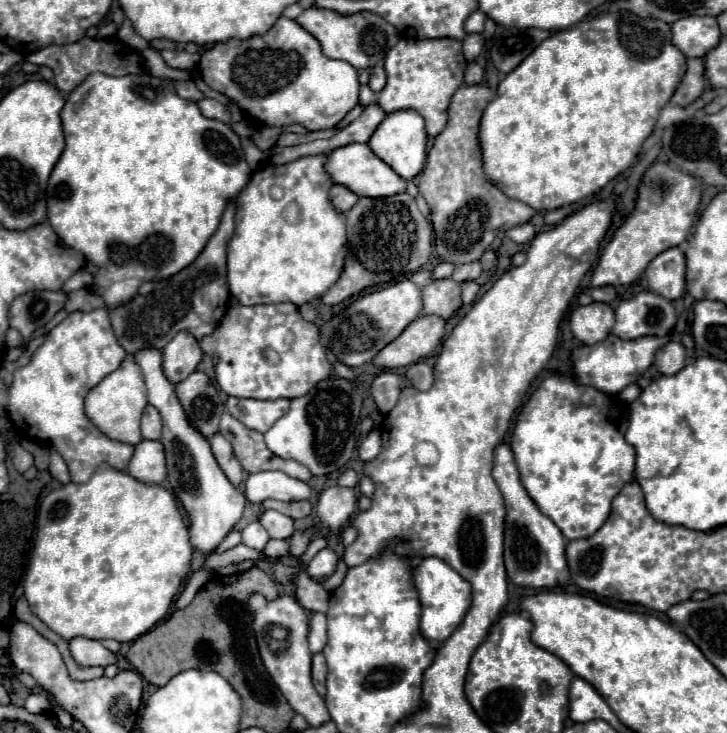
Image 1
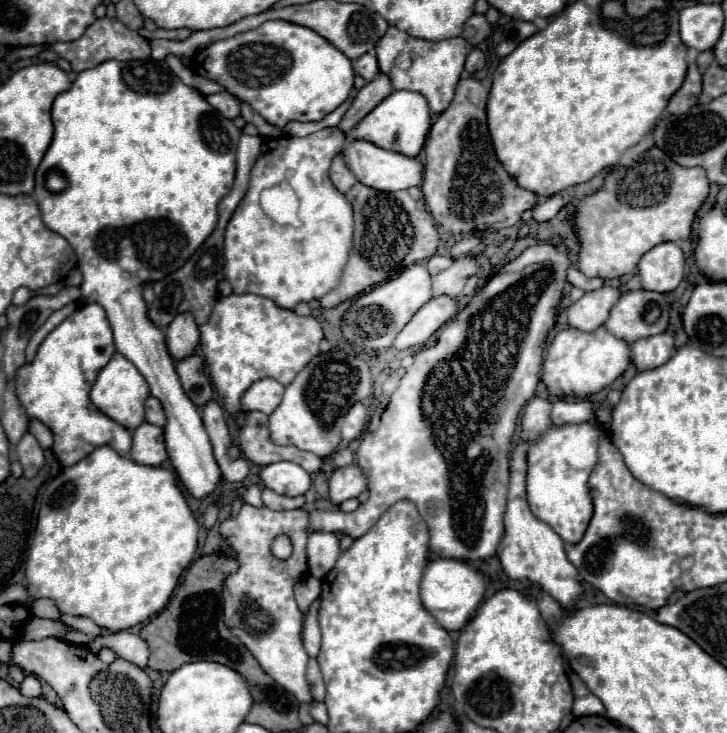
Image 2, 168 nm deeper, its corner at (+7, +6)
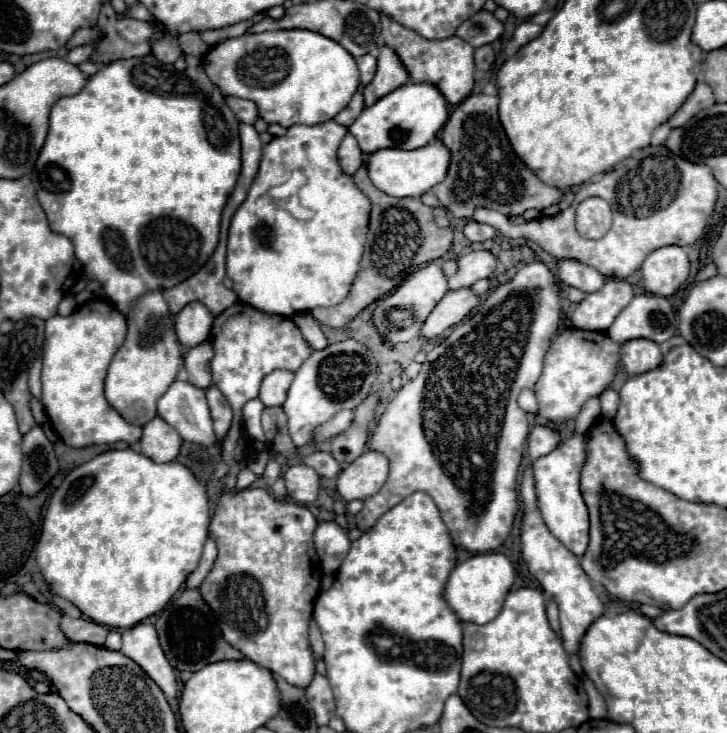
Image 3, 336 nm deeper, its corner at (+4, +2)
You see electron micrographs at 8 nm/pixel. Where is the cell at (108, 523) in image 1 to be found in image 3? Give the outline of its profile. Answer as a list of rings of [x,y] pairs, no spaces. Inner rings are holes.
[[[132,448],[108,450],[74,468],[52,494],[36,548],[36,564],[52,592],[78,606],[92,622],[108,628],[132,628],[160,612],[196,570],[208,524],[206,488],[184,464],[156,464]]]

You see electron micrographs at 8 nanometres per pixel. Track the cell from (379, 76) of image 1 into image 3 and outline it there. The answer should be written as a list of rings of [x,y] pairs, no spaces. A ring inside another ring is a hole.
[[[366,54],[366,56],[358,58],[356,62],[358,62],[358,68],[360,68],[360,82],[362,84],[370,84],[374,74],[376,74],[376,58]]]

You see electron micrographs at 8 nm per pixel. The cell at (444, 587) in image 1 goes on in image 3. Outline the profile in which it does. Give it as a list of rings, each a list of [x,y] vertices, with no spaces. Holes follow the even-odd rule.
[[[498,552],[474,554],[472,558],[456,564],[456,568],[450,572],[448,582],[444,586],[444,600],[454,610],[458,620],[486,624],[500,612],[500,606],[504,604],[504,598],[512,584],[514,584],[514,568],[504,554]]]

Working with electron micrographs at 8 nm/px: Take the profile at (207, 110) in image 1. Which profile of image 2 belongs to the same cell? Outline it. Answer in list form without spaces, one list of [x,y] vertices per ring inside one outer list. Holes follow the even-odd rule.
[[[219,92],[219,94],[211,94],[207,96],[207,102],[217,108],[225,118],[237,118],[241,114],[241,106],[239,100],[235,96],[231,96],[229,92]]]

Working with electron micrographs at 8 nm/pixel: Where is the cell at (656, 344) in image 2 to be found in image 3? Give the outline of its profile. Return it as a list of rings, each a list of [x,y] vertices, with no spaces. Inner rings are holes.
[[[644,338],[624,342],[620,348],[620,356],[622,356],[624,368],[632,376],[650,372],[650,370],[658,368],[664,360],[660,344],[656,344],[652,340],[644,340]]]

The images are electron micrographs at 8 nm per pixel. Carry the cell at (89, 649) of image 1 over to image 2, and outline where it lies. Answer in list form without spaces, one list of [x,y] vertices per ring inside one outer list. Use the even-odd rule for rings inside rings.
[[[115,632],[115,634],[107,634],[107,636],[97,636],[89,648],[99,654],[101,648],[111,648],[115,650],[115,654],[119,658],[125,658],[127,662],[137,664],[139,668],[147,668],[149,662],[149,644],[133,632]]]

